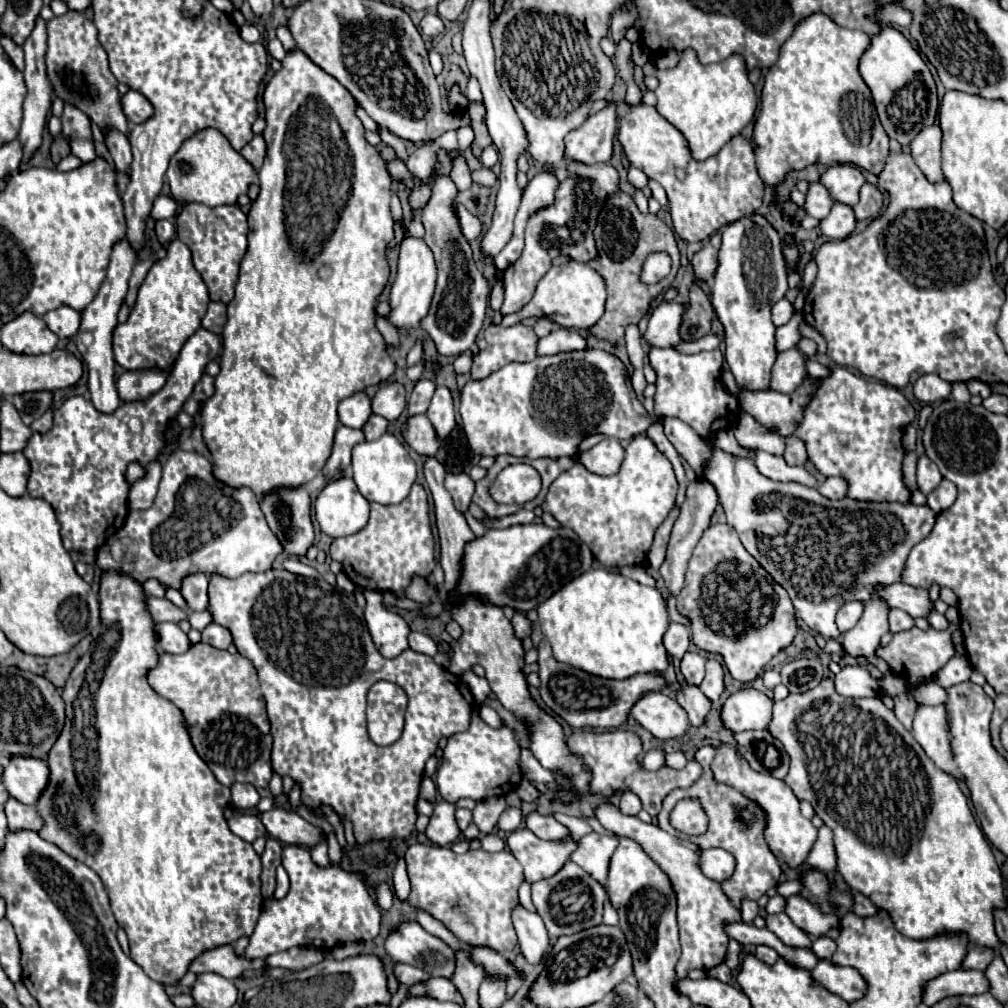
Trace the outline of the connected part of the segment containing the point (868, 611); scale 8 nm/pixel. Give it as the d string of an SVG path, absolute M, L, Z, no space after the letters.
M872 599L864 605L864 615L860 621L846 633L842 633L844 651L852 657L866 655L872 657L876 647L880 645L882 635L888 631L888 605L880 603L880 599Z

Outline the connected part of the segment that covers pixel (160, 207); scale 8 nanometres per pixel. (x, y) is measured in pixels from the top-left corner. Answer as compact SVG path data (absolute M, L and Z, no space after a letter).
M160 195L160 197L154 201L154 207L152 207L150 217L152 217L152 219L172 219L174 215L176 215L176 201L174 201L172 197Z

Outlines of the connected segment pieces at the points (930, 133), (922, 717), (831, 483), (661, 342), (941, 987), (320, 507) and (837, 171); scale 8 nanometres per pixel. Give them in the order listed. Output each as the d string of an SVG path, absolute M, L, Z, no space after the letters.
M936 123L924 127L910 143L916 165L930 181L944 181L940 169L940 143L942 143L942 129Z
M946 703L936 705L936 707L918 705L912 735L922 745L922 749L926 751L926 755L932 759L932 763L938 769L964 781L964 775L960 773L958 765L954 763L950 731L946 725Z
M828 477L822 485L818 485L818 493L828 499L842 499L846 495L846 483L844 479Z
M662 303L654 309L648 329L646 329L646 341L654 347L672 347L682 341L680 327L684 321L684 313L688 311L688 305L684 303Z
M948 971L924 983L922 1001L932 1007L932 1003L950 995L978 995L988 991L988 981L982 971Z
M332 479L318 495L316 521L330 537L344 537L360 531L368 523L370 503L360 495L354 479Z
M832 165L820 175L820 183L836 203L852 207L858 203L858 191L864 185L864 177L854 165Z

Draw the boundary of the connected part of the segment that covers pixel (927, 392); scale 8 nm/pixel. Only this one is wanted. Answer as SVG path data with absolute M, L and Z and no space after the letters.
M922 375L914 383L914 395L922 403L936 403L940 399L946 399L952 391L952 385L940 379L938 375Z

